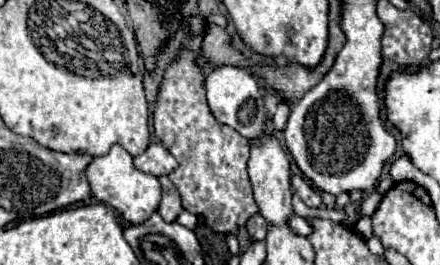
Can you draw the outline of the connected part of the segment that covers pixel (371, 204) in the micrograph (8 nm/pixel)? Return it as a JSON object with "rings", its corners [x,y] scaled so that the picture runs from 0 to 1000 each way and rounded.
{"rings":[[[841,725],[818,770],[814,770],[814,815],[845,815],[845,800],[859,785],[864,762],[864,732],[859,725]]]}

